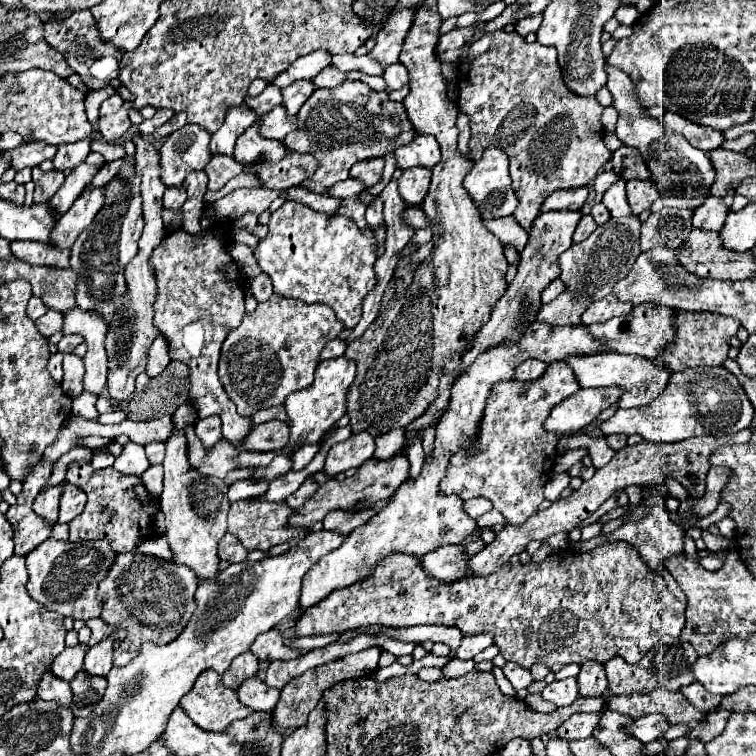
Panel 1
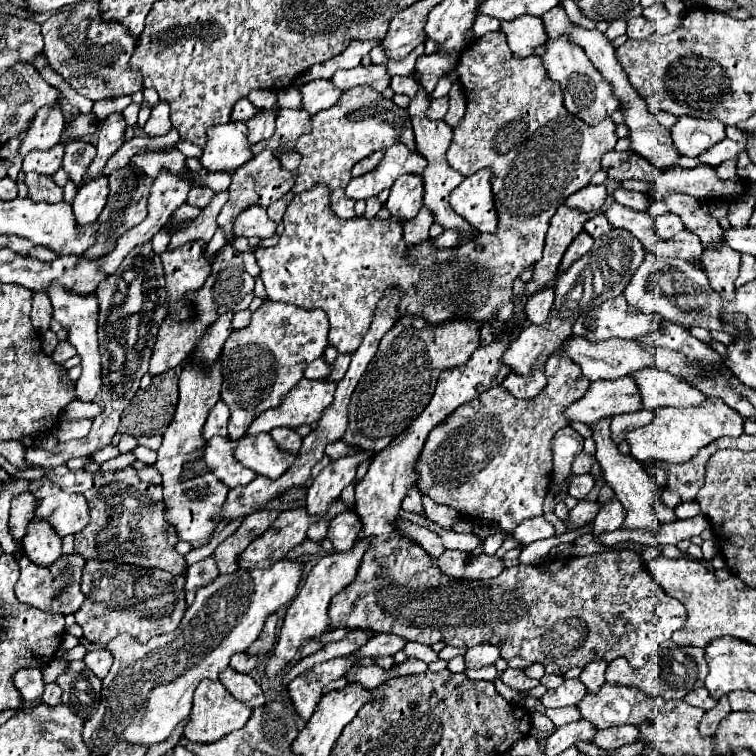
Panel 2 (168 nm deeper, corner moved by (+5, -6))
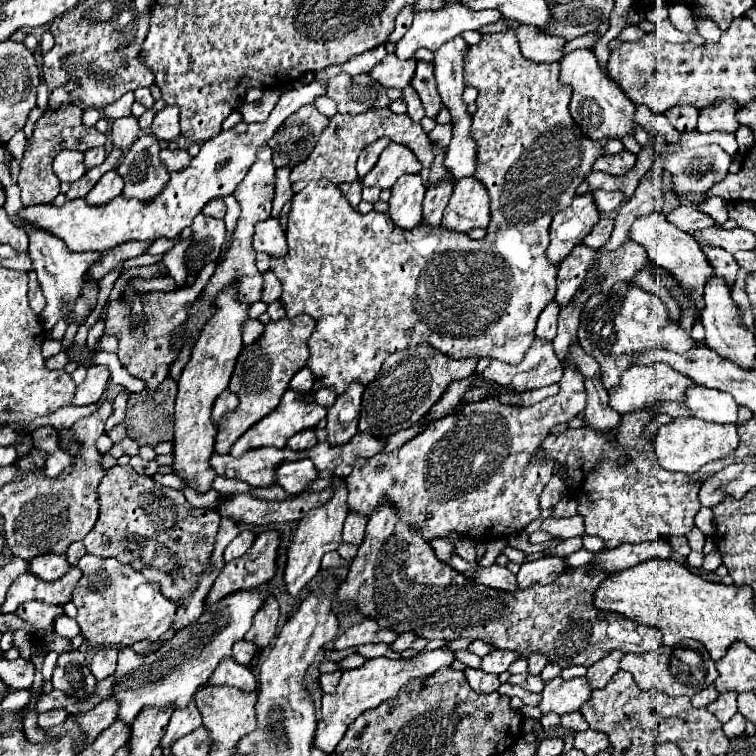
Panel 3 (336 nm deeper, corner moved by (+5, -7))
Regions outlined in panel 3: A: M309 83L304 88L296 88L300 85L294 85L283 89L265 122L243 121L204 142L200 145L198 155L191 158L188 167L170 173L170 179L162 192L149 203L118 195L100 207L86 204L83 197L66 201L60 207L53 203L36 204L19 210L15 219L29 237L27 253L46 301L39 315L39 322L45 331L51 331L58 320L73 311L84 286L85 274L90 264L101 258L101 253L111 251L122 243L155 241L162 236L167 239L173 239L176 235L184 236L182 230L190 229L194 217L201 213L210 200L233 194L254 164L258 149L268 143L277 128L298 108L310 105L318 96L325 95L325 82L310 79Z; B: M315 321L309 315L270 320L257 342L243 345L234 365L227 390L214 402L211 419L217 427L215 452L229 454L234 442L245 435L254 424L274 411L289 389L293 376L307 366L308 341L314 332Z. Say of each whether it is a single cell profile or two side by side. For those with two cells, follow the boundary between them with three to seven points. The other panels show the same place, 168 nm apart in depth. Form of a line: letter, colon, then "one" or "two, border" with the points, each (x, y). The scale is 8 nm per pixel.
A: two, border (18, 223), (22, 222), (48, 231), (55, 235), (71, 251), (97, 251), (100, 253)
B: two, border (227, 390), (236, 396), (238, 403), (221, 418), (218, 426)

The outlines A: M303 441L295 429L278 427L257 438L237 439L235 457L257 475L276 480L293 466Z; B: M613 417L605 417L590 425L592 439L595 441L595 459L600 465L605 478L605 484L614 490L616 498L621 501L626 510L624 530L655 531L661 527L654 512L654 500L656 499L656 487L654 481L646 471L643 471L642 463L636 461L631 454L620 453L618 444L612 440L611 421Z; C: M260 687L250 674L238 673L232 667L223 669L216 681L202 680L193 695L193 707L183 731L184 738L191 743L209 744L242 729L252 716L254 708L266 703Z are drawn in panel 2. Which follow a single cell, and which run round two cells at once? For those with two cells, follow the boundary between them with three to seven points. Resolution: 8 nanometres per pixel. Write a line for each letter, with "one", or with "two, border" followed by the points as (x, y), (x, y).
A: two, border (269, 433), (279, 447), (296, 454)
B: one
C: two, border (218, 680), (230, 693), (245, 702), (252, 710)

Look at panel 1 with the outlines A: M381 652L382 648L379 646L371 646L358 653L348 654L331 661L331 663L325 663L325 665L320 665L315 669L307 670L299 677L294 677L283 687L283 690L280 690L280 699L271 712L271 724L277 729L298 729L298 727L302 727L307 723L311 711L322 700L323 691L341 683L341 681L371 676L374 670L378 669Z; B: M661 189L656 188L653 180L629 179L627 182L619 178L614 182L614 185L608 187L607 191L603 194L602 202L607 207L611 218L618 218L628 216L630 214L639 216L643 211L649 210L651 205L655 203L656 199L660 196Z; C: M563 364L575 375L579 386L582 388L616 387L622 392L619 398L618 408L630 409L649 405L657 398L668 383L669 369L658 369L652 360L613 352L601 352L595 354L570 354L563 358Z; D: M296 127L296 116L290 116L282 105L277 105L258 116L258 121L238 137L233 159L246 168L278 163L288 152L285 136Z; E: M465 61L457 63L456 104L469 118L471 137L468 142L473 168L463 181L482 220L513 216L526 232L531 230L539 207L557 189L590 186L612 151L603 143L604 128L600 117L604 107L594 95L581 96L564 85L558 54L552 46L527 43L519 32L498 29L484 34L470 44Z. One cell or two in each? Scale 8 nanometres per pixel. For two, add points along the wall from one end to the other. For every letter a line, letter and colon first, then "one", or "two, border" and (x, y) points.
A: one
B: two, border (626, 182), (625, 197), (631, 213)
C: one
D: two, border (259, 120), (258, 132), (263, 137), (283, 140)
E: two, border (473, 162), (492, 145), (500, 148), (507, 155), (511, 186), (517, 200), (512, 215)

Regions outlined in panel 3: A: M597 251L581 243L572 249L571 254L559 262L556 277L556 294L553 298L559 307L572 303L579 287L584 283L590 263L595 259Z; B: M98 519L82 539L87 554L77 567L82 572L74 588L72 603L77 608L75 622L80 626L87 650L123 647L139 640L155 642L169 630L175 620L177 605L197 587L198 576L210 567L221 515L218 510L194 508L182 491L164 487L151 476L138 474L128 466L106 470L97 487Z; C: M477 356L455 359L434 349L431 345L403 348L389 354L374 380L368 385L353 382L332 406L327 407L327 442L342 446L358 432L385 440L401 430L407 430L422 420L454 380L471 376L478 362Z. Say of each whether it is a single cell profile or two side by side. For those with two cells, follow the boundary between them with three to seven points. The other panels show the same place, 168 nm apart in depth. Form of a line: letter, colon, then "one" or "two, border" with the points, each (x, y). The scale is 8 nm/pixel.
A: one
B: two, border (87, 553), (112, 556), (129, 563), (145, 580), (153, 581), (167, 598), (177, 604)
C: two, border (365, 385), (361, 393), (356, 425), (357, 431)

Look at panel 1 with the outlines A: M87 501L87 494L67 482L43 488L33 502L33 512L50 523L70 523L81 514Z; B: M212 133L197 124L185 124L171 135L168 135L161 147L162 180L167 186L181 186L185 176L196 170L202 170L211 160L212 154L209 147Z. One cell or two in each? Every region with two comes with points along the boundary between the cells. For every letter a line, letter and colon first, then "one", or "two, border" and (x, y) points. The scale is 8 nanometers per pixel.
A: two, border (64, 483), (59, 498), (59, 520)
B: one

